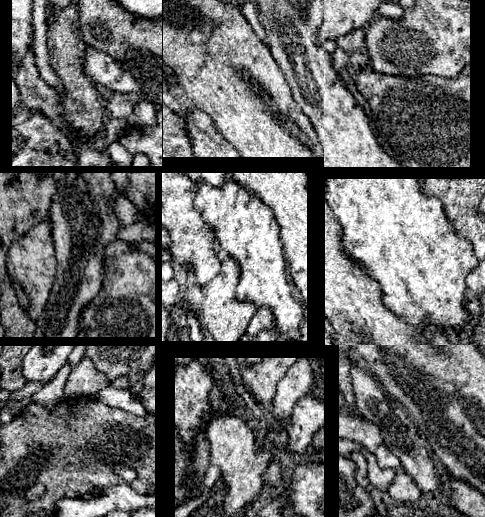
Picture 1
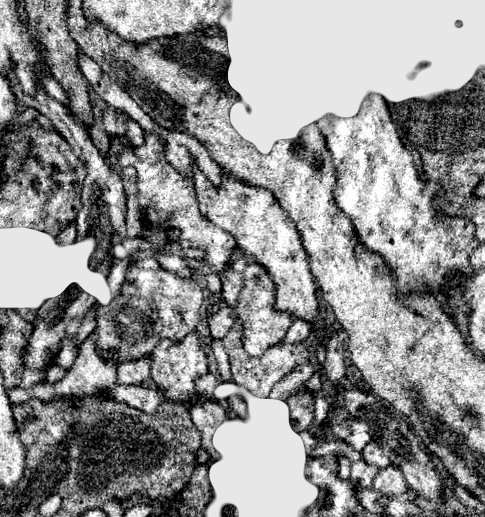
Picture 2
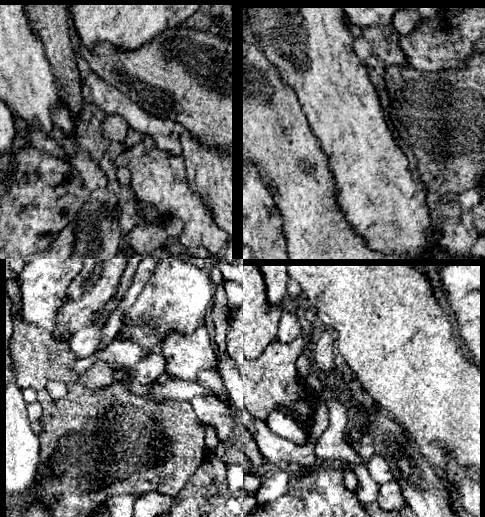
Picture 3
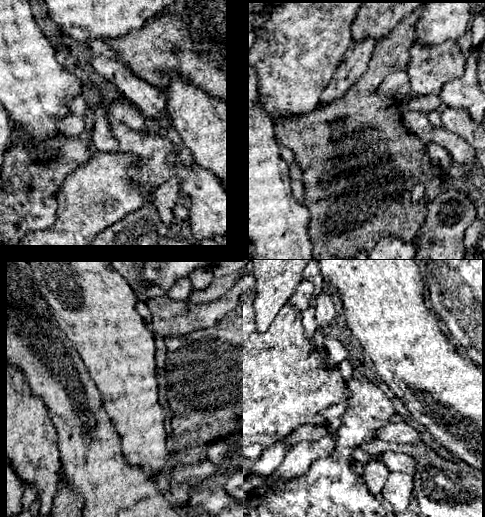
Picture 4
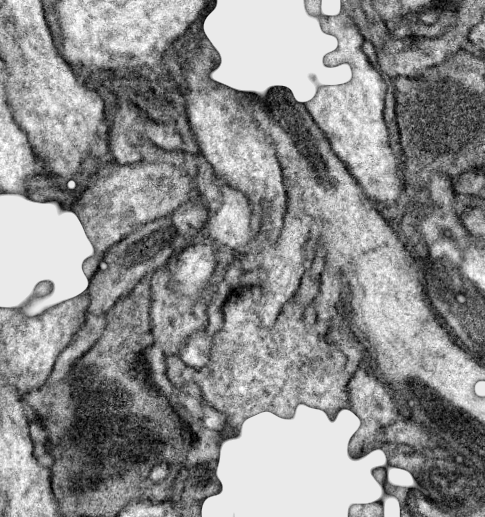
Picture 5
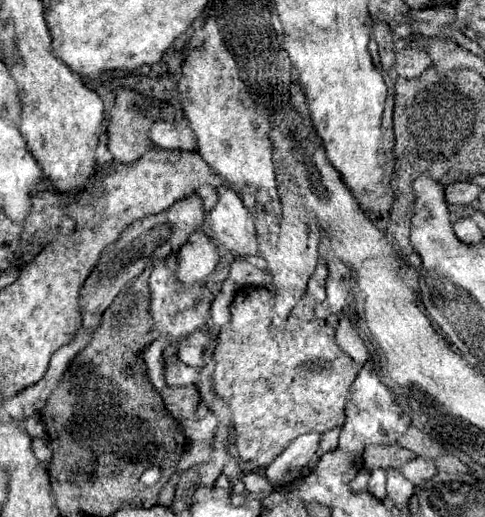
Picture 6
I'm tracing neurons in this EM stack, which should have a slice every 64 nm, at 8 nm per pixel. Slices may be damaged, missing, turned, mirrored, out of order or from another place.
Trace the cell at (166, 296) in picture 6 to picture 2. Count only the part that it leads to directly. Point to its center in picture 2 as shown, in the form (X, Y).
(176, 363)

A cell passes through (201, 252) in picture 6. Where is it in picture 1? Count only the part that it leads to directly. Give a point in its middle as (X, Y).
(138, 306)

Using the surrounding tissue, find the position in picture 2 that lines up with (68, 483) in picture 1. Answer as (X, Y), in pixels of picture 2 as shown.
(83, 495)

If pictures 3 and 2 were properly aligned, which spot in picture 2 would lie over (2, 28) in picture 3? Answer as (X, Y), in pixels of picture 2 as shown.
(3, 10)

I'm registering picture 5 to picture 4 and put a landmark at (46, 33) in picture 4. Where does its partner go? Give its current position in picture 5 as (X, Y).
(66, 58)

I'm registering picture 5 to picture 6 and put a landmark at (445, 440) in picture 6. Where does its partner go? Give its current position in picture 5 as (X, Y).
(444, 433)

